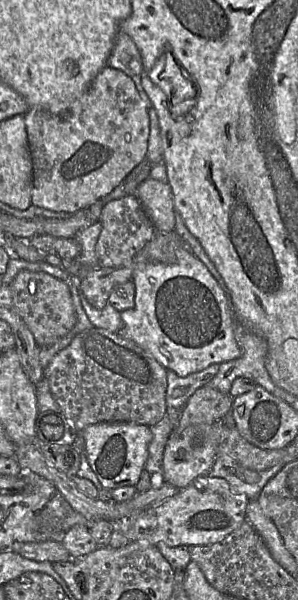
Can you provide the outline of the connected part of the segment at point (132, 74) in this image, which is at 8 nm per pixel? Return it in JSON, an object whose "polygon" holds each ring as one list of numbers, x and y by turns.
{"polygon":[[121,31,117,33,113,49,107,60,107,66,120,70,129,76,146,107,152,107,152,102,141,83,143,66,140,52,127,34]]}

